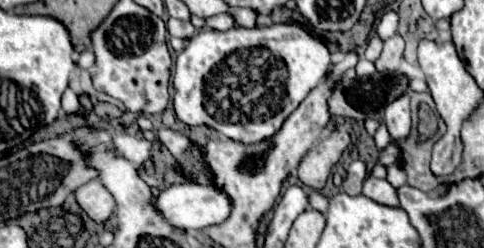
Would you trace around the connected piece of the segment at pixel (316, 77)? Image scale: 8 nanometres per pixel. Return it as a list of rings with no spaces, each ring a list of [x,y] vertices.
[[[283,23],[263,29],[233,27],[229,31],[199,31],[193,39],[189,39],[187,47],[175,61],[175,113],[187,125],[209,125],[233,141],[257,143],[271,137],[307,97],[307,93],[323,81],[329,63],[331,55],[325,43],[309,35],[299,25]]]

